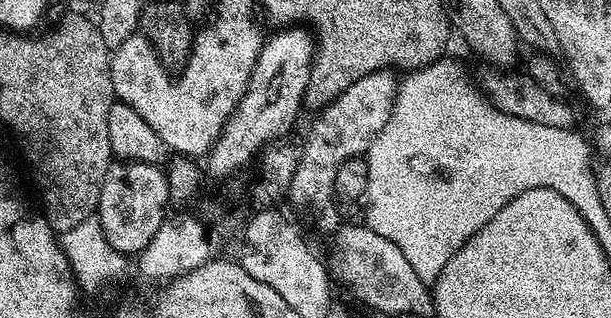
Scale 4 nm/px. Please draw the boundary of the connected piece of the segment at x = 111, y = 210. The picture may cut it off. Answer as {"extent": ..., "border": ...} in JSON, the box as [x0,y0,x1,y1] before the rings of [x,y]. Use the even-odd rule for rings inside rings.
{"extent":[96,162,170,254],"border":[[[114,162],[111,163],[100,190],[96,219],[116,251],[142,254],[167,219],[166,206],[170,203],[166,173],[159,165]]]}

